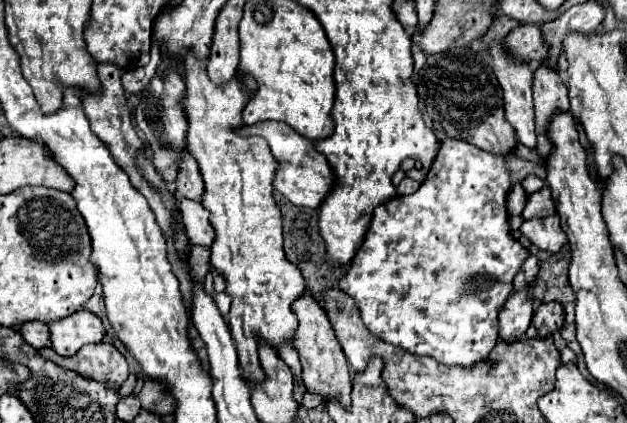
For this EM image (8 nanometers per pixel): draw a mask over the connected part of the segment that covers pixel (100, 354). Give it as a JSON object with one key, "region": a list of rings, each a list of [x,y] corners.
{"region":[[[105,342],[87,344],[71,358],[63,358],[63,356],[55,354],[55,350],[51,350],[51,348],[43,348],[41,356],[63,368],[69,368],[81,376],[89,376],[97,382],[123,384],[129,376],[123,354],[113,344],[105,344]]]}

